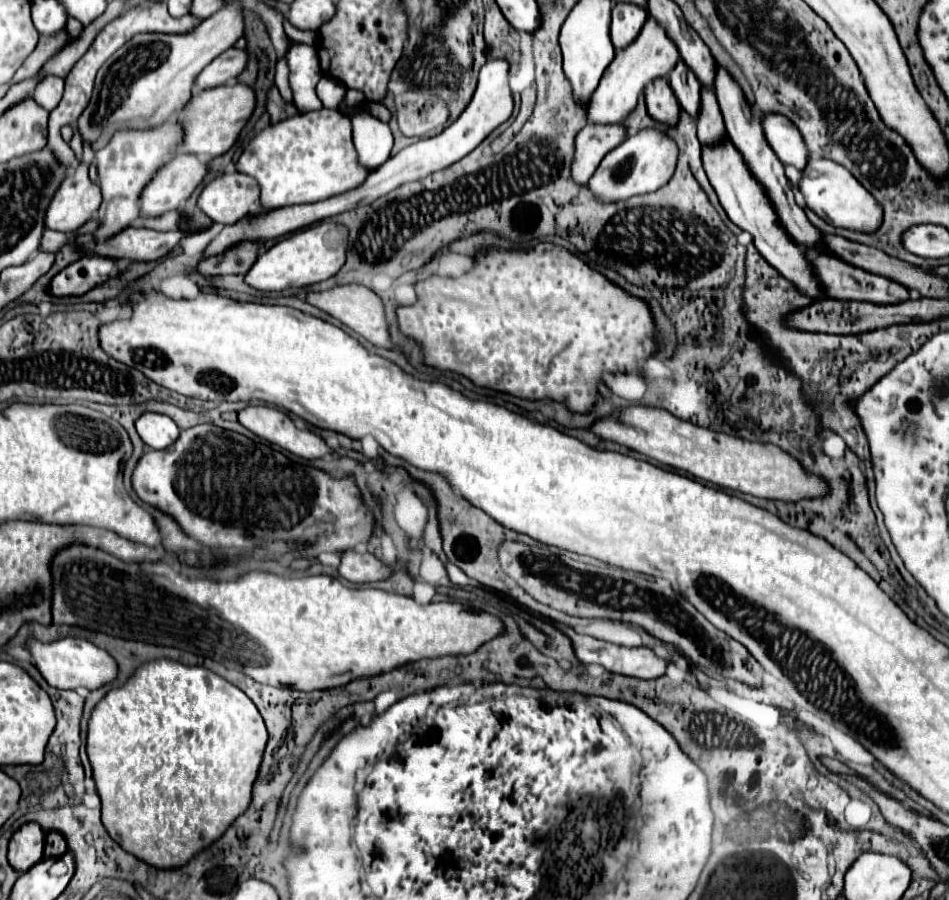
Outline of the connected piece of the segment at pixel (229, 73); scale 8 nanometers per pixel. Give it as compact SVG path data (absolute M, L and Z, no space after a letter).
M237 48L225 50L225 54L219 54L209 66L205 66L197 74L195 84L193 84L195 90L215 88L215 86L233 82L241 74L241 70L245 68L245 62L247 62L245 50L237 50Z

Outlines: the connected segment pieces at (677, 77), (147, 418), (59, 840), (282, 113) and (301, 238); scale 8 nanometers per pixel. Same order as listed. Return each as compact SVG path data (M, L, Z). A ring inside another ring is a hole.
M679 62L671 72L671 88L681 108L687 114L693 114L693 118L697 118L701 106L701 84L683 62Z
M145 412L135 422L135 428L149 448L169 448L179 438L177 424L165 414Z
M51 830L47 832L45 836L45 856L47 858L57 858L61 854L67 852L67 842L65 842L65 836L57 830Z
M275 88L275 94L271 96L271 102L267 102L267 110L269 110L269 114L271 114L271 122L273 122L273 124L279 122L279 120L289 118L289 116L293 116L293 114L297 114L297 108L295 108L293 104L285 104L285 102L281 100L277 88Z
M319 222L305 230L295 232L295 236L275 242L269 250L257 256L257 262L245 274L245 284L261 292L281 292L287 288L303 288L315 282L323 282L339 272L345 264L347 250L347 228L333 222Z

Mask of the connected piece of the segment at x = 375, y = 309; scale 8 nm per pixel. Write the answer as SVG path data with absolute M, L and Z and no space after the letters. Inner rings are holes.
M349 284L349 286L335 286L331 290L325 292L309 292L307 294L307 302L317 306L319 310L331 314L333 318L337 318L339 322L343 322L345 326L349 326L351 330L355 330L359 336L363 336L367 342L371 342L377 348L385 348L385 350L395 350L397 346L391 340L389 334L389 324L385 320L385 308L383 308L383 300L369 288L365 286L357 286L357 284Z

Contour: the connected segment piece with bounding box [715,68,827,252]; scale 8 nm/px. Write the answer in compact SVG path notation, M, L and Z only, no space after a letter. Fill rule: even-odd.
M717 68L717 86L715 86L715 92L717 92L717 102L719 102L721 112L723 112L723 118L725 118L727 136L731 138L733 146L741 152L741 156L743 156L745 164L749 166L753 178L765 188L765 194L771 200L771 206L773 206L773 210L775 210L781 226L787 230L787 234L797 244L803 244L809 250L825 250L827 252L827 248L821 246L821 234L819 234L819 230L807 220L803 208L799 208L795 204L791 184L789 184L789 180L787 180L787 176L783 172L783 164L779 162L779 158L775 156L775 152L765 142L765 136L763 136L763 130L761 130L761 116L755 114L755 112L751 112L751 106L747 106L741 88L737 86L737 82L733 82L733 78L723 68Z

